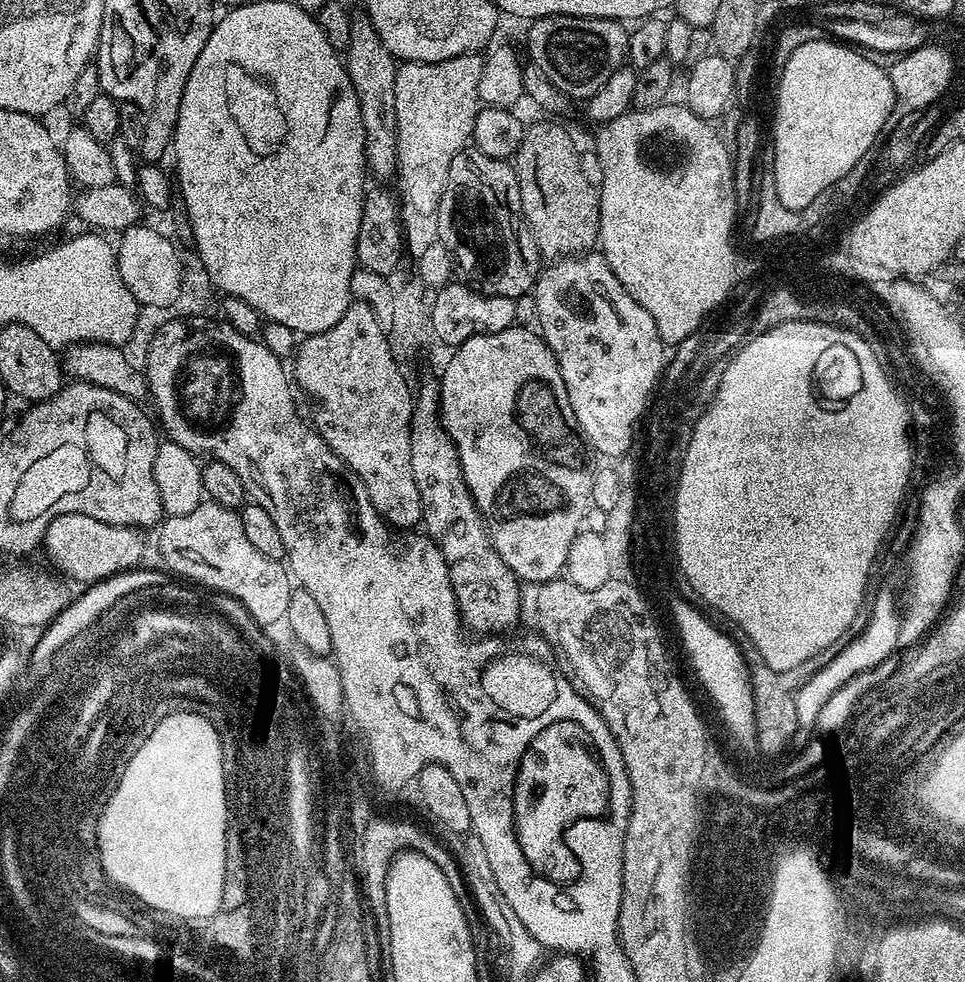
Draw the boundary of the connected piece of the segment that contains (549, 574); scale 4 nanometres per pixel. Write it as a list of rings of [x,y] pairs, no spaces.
[[[528,326],[475,336],[453,352],[444,377],[438,380],[440,420],[458,450],[466,486],[488,527],[494,550],[521,582],[529,580],[539,586],[555,580],[565,571],[570,548],[585,527],[584,515],[592,508],[588,472],[593,466],[582,455],[583,434],[566,394],[566,382],[562,382],[562,370],[544,337]]]

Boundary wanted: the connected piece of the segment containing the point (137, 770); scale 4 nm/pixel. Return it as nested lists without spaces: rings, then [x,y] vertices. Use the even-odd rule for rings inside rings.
[[[176,712],[168,717],[162,718],[158,726],[145,741],[138,746],[137,752],[130,758],[125,766],[125,780],[120,785],[116,798],[112,800],[111,808],[105,813],[103,824],[100,825],[100,844],[104,850],[104,863],[108,867],[108,872],[120,880],[121,884],[126,884],[132,891],[139,892],[144,900],[151,901],[151,904],[166,908],[169,912],[180,913],[184,916],[205,916],[214,914],[224,904],[224,870],[226,866],[226,842],[227,832],[224,830],[224,792],[220,792],[220,751],[222,746],[219,736],[215,732],[214,726],[204,716],[197,713]]]

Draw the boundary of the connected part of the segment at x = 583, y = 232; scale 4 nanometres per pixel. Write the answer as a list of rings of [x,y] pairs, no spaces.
[[[544,118],[541,124],[531,125],[514,157],[524,220],[544,258],[575,258],[593,251],[600,238],[600,193],[586,182],[580,165],[581,149],[560,124]]]

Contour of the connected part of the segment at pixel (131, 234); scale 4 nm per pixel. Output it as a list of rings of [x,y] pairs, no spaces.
[[[137,222],[119,233],[120,245],[115,245],[116,265],[118,274],[122,274],[122,282],[126,282],[126,290],[134,294],[137,302],[146,306],[167,304],[174,296],[176,289],[182,284],[182,261],[176,253],[177,245],[171,239],[167,240],[156,228],[147,228],[144,222]]]

